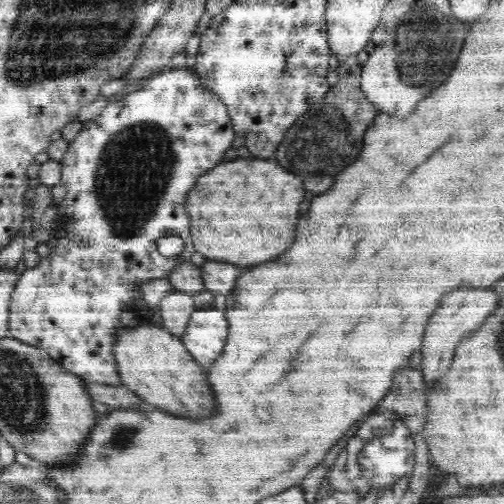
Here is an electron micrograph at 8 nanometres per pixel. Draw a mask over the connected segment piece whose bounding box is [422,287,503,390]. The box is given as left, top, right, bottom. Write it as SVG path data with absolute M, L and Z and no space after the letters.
M476 287L474 290L460 288L442 298L440 308L434 312L434 316L430 318L430 324L426 326L426 336L424 336L424 344L422 344L422 374L424 374L424 382L426 382L428 390L430 390L430 384L434 384L434 376L438 376L438 372L446 372L446 368L450 368L448 364L452 360L456 344L477 331L489 318L490 313L500 306L502 298L503 296L493 293L490 287Z

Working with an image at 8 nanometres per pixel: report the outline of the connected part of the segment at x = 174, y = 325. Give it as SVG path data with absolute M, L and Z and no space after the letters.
M175 289L160 301L157 313L160 313L162 317L162 327L169 334L180 338L184 334L185 326L195 310L192 294Z

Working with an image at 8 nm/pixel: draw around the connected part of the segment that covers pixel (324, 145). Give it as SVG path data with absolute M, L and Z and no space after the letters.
M358 55L339 61L338 81L329 88L321 101L305 111L289 128L285 140L278 144L280 147L273 156L278 164L282 164L282 168L290 168L290 172L306 176L336 176L358 158L362 150L362 136L378 114L360 88L362 67Z

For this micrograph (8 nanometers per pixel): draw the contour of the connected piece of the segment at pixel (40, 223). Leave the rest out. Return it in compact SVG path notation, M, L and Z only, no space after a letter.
M40 184L34 189L32 199L33 216L31 218L33 230L31 236L38 243L46 243L51 240L51 228L55 224L54 206L52 206L49 193L50 187L46 185Z

